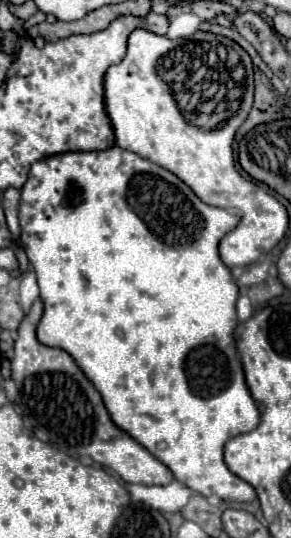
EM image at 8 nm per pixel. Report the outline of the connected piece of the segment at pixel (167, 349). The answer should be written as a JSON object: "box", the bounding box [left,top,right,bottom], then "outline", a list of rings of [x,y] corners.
{"box":[20,147,260,503],"outline":[[[110,147],[106,151],[76,151],[76,153],[62,153],[52,155],[48,159],[42,159],[30,167],[28,181],[22,187],[22,201],[20,201],[20,229],[22,229],[22,245],[24,251],[36,271],[38,285],[40,285],[40,297],[44,301],[44,315],[38,325],[38,341],[48,347],[64,349],[74,357],[78,367],[84,371],[84,375],[94,383],[94,387],[100,391],[106,409],[112,415],[112,421],[124,429],[130,437],[134,437],[142,447],[146,447],[154,457],[158,457],[178,481],[188,485],[192,491],[210,497],[218,495],[220,499],[230,499],[238,503],[254,501],[256,491],[252,485],[248,485],[244,479],[234,475],[226,463],[224,463],[224,443],[236,435],[248,433],[258,427],[260,413],[258,407],[246,387],[244,371],[240,357],[236,353],[234,345],[234,327],[238,323],[236,319],[236,299],[238,299],[238,287],[232,281],[230,269],[222,263],[218,255],[218,243],[220,239],[232,231],[238,225],[240,217],[228,209],[206,205],[196,197],[196,193],[180,181],[174,173],[168,169],[142,159],[140,155]]]}

